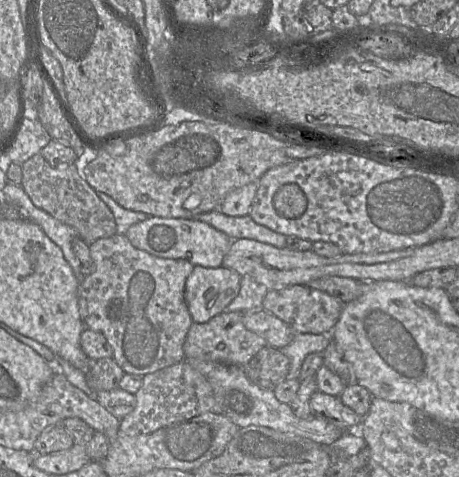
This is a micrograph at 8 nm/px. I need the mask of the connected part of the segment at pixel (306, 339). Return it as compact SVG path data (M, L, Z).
M295 334L292 342L280 349L290 359L287 379L296 379L305 358L312 353L323 353L331 338L326 334Z

